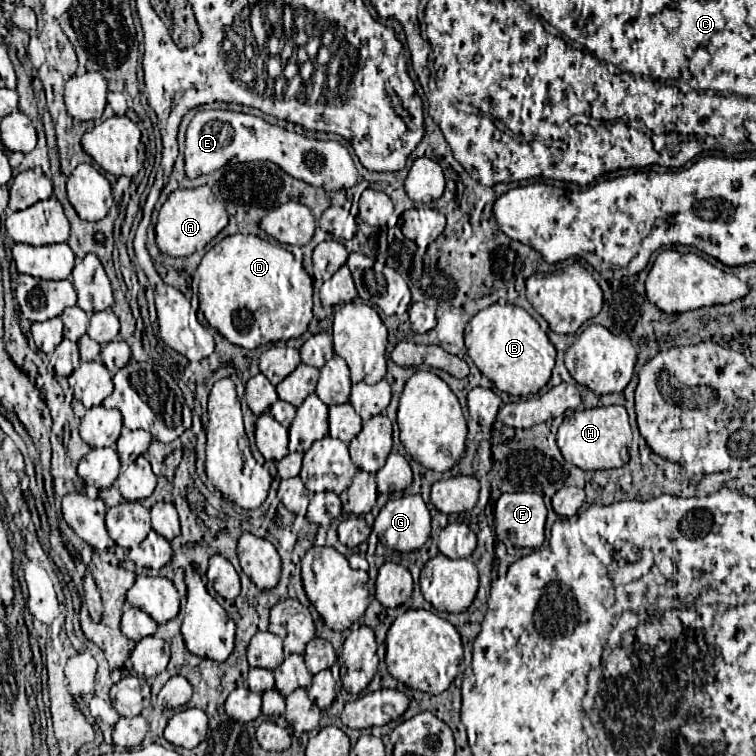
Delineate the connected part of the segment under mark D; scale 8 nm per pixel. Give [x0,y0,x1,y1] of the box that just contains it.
[195,234,313,348]

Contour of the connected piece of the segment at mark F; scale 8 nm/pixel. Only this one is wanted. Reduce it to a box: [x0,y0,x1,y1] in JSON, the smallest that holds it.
[494,494,547,548]

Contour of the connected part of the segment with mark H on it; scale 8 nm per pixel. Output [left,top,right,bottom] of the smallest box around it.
[557,406,631,472]

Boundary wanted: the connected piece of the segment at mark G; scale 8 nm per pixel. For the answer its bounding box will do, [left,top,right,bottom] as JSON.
[373,494,431,550]

